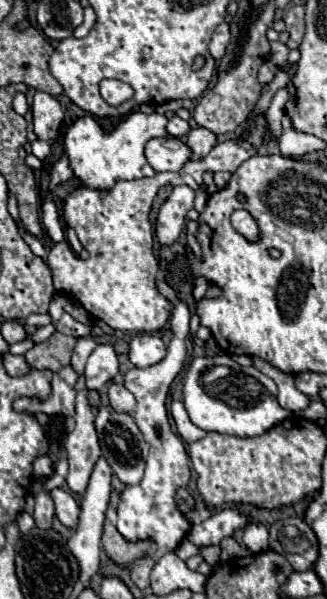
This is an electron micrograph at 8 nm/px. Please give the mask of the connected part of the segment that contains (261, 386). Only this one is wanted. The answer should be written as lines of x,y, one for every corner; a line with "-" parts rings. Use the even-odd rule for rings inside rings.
228,354
218,356
204,356
194,358
188,374
184,378
184,390
182,390
182,402
190,416
190,420
206,430
206,432
218,432
226,436
238,436
238,438
252,438
260,436
272,426
280,424
282,420
290,418
292,412
280,408
276,402
278,388
272,378
258,372
254,366
240,366
236,364
-
214,366
224,366
228,372
216,382
204,382
204,374
212,370

